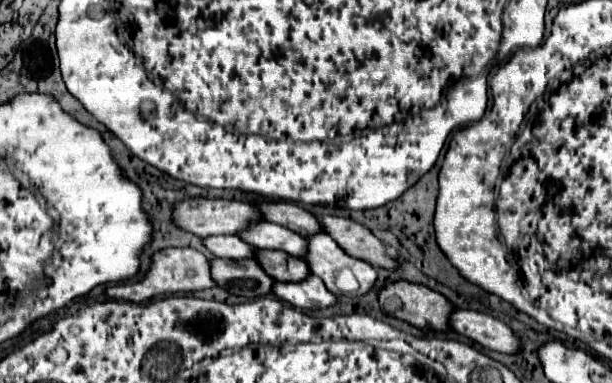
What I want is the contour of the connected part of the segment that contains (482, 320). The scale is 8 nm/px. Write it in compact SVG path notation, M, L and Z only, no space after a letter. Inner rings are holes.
M453 309L449 317L449 327L481 343L487 349L493 349L499 353L519 351L519 339L513 335L513 331L505 323L501 323L499 319L487 313L479 313L473 309Z

